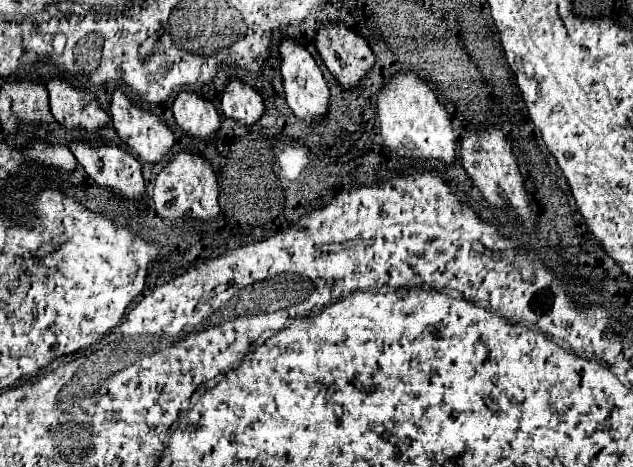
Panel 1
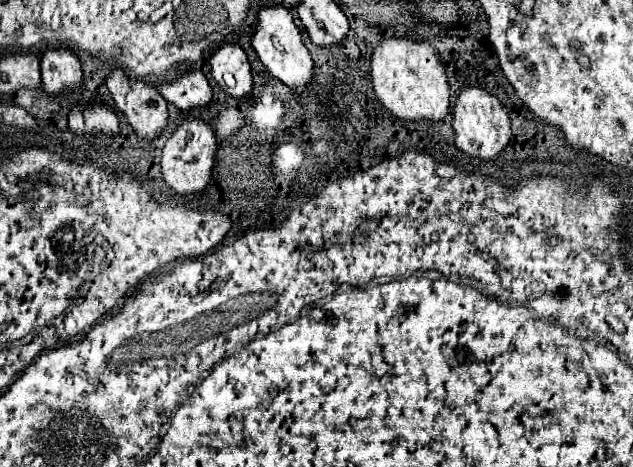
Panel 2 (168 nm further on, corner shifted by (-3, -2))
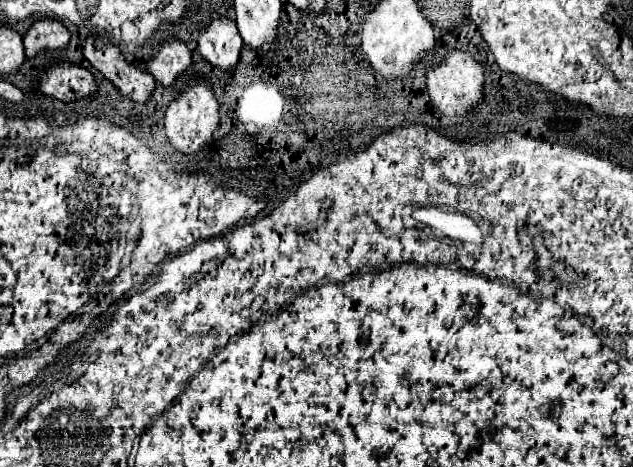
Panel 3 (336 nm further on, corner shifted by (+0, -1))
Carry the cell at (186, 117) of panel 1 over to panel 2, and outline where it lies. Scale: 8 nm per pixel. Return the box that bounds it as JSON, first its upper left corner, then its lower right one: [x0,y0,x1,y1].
[158,71,212,111]

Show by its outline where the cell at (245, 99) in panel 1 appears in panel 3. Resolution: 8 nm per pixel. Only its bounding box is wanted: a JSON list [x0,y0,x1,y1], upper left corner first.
[199,18,243,70]

